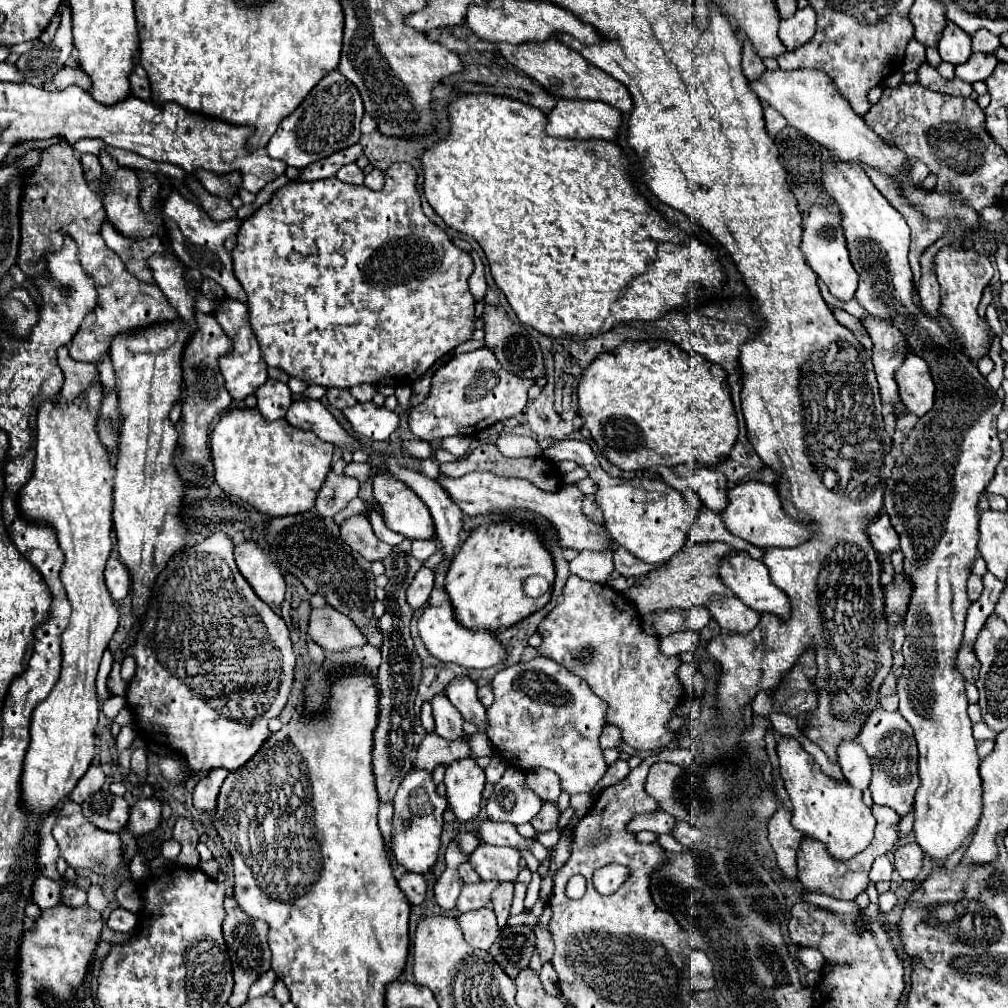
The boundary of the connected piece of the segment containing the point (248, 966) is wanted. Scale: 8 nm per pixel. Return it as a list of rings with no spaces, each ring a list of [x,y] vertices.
[[[226,897],[224,901],[224,909],[226,909],[226,919],[222,923],[222,933],[224,933],[224,941],[228,947],[228,955],[232,961],[232,975],[234,975],[234,991],[228,999],[228,1003],[232,1007],[240,1007],[248,997],[248,989],[250,985],[270,969],[270,947],[268,947],[268,927],[262,921],[254,921],[252,925],[244,925],[248,921],[248,915],[238,907],[238,903],[234,901],[234,897]]]

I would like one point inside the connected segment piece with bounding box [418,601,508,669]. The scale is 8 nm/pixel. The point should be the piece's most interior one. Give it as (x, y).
(444, 637)

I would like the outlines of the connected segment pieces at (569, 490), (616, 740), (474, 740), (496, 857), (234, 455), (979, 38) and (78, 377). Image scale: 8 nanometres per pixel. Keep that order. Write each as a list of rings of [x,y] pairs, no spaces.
[[[488,471],[466,473],[462,477],[458,477],[458,479],[440,475],[436,481],[450,495],[450,499],[464,511],[464,515],[494,513],[494,515],[504,517],[512,509],[528,509],[528,511],[534,511],[534,513],[546,517],[554,525],[554,529],[558,531],[562,547],[576,549],[576,551],[584,551],[584,549],[588,549],[588,551],[606,551],[610,547],[610,537],[606,535],[604,527],[590,521],[584,515],[584,511],[582,511],[584,493],[574,485],[566,485],[556,493],[546,493],[546,491],[540,491],[538,487],[534,487],[526,479],[506,479],[506,477],[498,477],[494,473],[488,473]]]
[[[606,725],[600,735],[600,745],[602,745],[602,749],[606,749],[606,747],[614,749],[614,747],[622,745],[622,731],[618,731],[618,727],[614,727],[614,725]]]
[[[476,733],[476,735],[470,735],[468,741],[470,741],[470,747],[472,747],[472,757],[484,757],[484,755],[492,757],[494,747],[492,747],[492,743],[486,735]]]
[[[482,843],[472,855],[472,867],[486,881],[514,881],[518,877],[520,853],[512,847],[492,847]]]
[[[248,407],[230,409],[220,415],[220,421],[216,423],[210,435],[210,447],[212,447],[216,483],[228,495],[240,497],[242,501],[248,501],[258,511],[264,511],[274,517],[310,511],[314,507],[320,487],[324,485],[328,473],[332,471],[332,453],[334,453],[332,443],[318,439],[318,435],[314,435],[312,431],[290,427],[286,419],[266,421],[258,409],[248,409]]]
[[[980,29],[972,35],[972,51],[974,53],[994,53],[994,49],[998,45],[1000,45],[1000,39],[986,29]]]
[[[60,347],[58,351],[58,365],[64,373],[64,385],[60,389],[64,399],[76,399],[84,393],[92,381],[98,379],[96,365],[92,363],[78,363],[68,355],[68,347]]]

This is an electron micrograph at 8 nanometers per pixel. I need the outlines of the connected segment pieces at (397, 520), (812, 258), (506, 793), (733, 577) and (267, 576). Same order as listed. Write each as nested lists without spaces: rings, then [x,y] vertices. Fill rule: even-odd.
[[[380,471],[372,477],[372,493],[376,501],[376,511],[384,517],[384,523],[388,529],[408,537],[408,539],[430,539],[434,537],[434,523],[430,517],[428,507],[416,497],[410,487],[406,487],[402,481],[392,477],[388,471]]]
[[[812,205],[808,215],[804,217],[804,237],[802,237],[802,253],[806,257],[806,263],[818,273],[818,277],[828,285],[830,293],[840,299],[840,301],[850,301],[856,293],[856,283],[858,283],[858,273],[854,271],[850,259],[848,259],[848,249],[846,249],[846,239],[844,231],[840,227],[840,215],[838,211],[830,211],[828,207],[822,205]]]
[[[508,767],[496,783],[486,803],[490,821],[508,821],[512,825],[528,823],[542,809],[544,801],[526,785],[526,773]]]
[[[730,553],[720,567],[720,577],[724,581],[724,585],[734,591],[734,595],[748,607],[752,607],[754,611],[760,613],[772,613],[776,617],[780,617],[782,621],[786,621],[790,617],[790,599],[786,593],[782,593],[770,579],[768,567],[762,561],[752,559],[748,553]]]
[[[248,539],[234,547],[234,555],[238,571],[252,585],[256,595],[268,605],[278,607],[284,601],[286,581],[280,567],[270,559],[270,553],[256,541]]]

